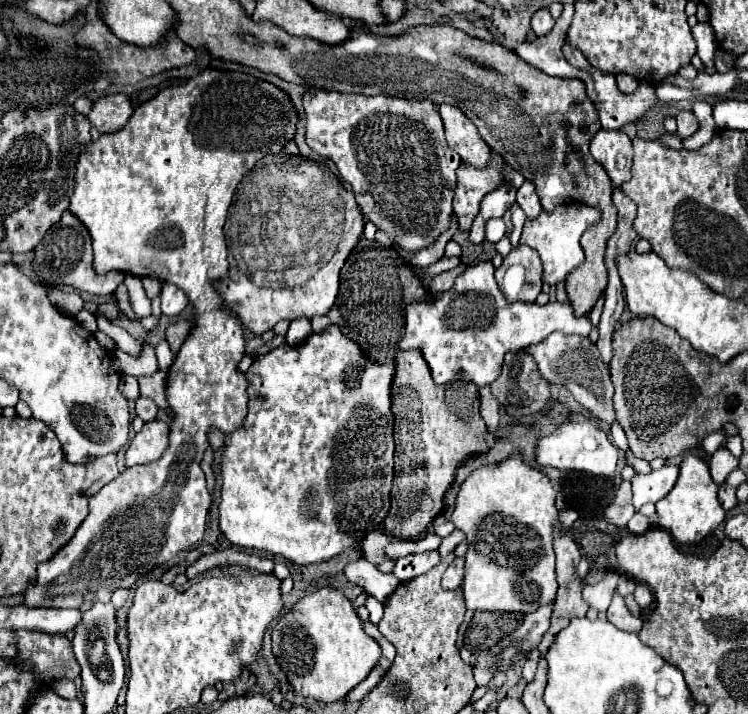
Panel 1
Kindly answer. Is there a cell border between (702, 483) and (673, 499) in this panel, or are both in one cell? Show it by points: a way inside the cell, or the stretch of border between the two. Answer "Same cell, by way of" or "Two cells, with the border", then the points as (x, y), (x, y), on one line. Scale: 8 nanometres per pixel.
Same cell, by way of (688, 492)

